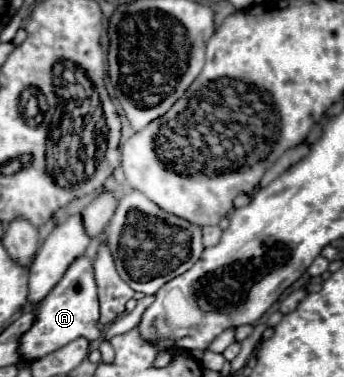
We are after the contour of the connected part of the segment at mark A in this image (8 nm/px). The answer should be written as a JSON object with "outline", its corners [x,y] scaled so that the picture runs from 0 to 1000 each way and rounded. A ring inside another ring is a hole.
{"outline":[[[241,676],[206,698],[183,740],[154,761],[154,772],[125,793],[125,804],[108,809],[102,862],[67,889],[61,899],[67,920],[55,931],[78,958],[96,958],[177,926],[189,910],[224,894],[276,905],[294,894],[282,857],[288,857],[288,798],[282,798],[276,735],[270,735],[270,687]]]}

